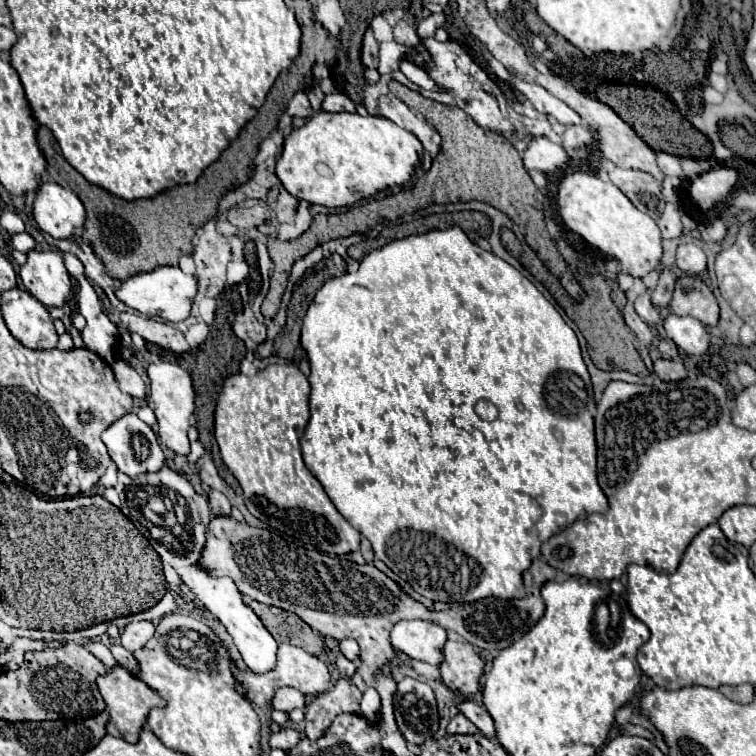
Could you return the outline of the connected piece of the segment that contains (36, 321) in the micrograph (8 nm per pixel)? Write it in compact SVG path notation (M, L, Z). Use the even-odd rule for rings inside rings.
M24 289L2 293L2 317L10 333L28 349L50 351L58 343L48 309Z

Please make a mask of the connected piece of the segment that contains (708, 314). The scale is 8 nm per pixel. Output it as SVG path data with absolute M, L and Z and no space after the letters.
M682 275L676 281L674 297L670 301L670 311L676 315L690 315L704 325L718 323L718 303L714 293L706 287L700 277Z

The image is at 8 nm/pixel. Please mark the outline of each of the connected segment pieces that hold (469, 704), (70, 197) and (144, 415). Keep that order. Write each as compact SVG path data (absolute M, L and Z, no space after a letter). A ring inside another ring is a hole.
M462 699L462 701L456 701L456 707L462 715L466 715L480 731L484 731L484 735L492 737L494 739L494 721L492 717L488 715L488 711L480 705L476 705L474 701L470 699Z
M42 183L32 215L38 227L54 239L70 239L78 229L84 227L86 211L74 191L66 191L58 183Z
M142 403L140 407L136 407L136 415L138 415L144 423L148 423L152 429L156 429L156 415L154 415L154 411L152 411L146 403Z

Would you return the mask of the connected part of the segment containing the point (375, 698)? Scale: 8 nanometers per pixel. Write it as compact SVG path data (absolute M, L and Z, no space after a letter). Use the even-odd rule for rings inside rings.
M368 687L364 691L364 697L362 697L362 715L368 719L368 721L376 721L378 719L378 711L380 711L380 695L376 689Z

